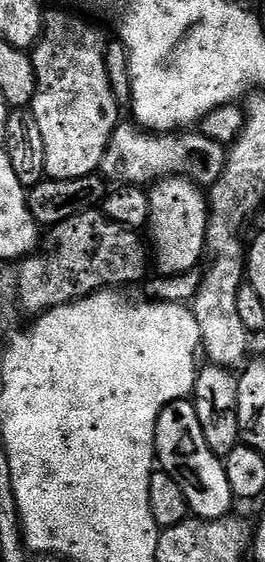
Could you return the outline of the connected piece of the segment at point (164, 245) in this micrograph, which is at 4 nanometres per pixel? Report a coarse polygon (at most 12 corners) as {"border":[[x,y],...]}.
{"border":[[186,178],[152,183],[148,233],[162,275],[198,269],[209,204]]}

